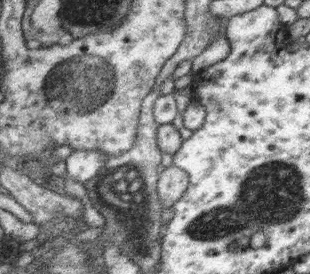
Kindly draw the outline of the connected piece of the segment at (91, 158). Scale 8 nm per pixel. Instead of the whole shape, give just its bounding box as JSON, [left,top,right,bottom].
[65,149,109,184]

